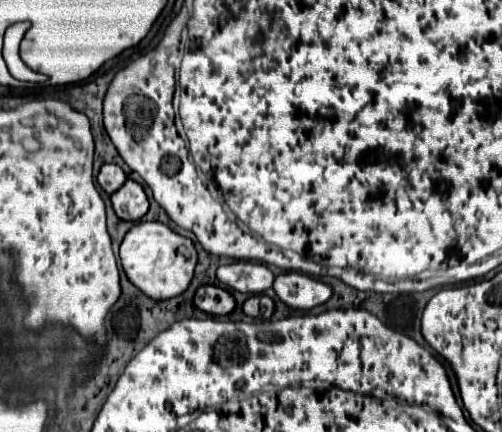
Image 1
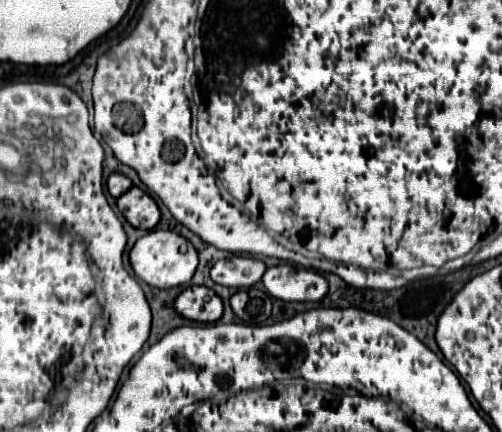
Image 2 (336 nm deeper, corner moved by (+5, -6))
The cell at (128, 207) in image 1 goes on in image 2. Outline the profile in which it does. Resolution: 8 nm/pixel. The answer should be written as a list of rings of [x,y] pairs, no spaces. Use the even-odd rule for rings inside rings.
[[[133,186],[123,196],[119,196],[117,206],[125,216],[125,220],[135,228],[153,230],[161,220],[161,210],[157,202],[137,186]]]

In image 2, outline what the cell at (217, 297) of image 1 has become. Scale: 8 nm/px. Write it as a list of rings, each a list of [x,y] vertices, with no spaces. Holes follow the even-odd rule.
[[[189,286],[173,302],[175,310],[195,322],[217,322],[223,314],[221,298],[207,286]]]

